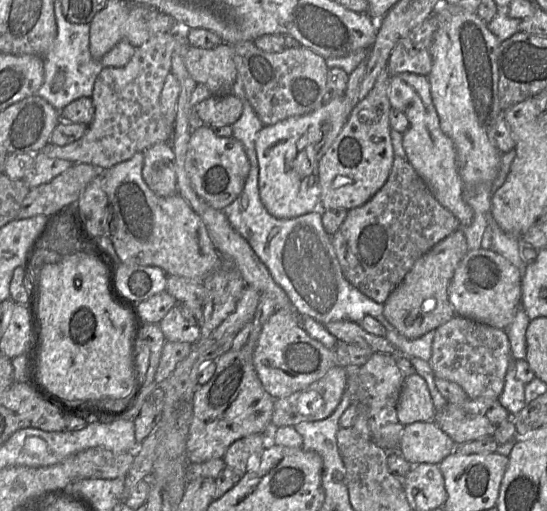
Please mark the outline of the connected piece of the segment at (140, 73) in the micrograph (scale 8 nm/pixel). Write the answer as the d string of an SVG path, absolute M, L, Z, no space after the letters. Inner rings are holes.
M176 24L170 31L151 36L144 44L135 49L131 60L123 67L104 67L97 76L91 99L95 113L92 122L84 136L66 146L57 146L47 143L41 150L50 158L64 159L73 164L92 164L101 169L110 169L113 166L129 160L137 152L144 152L155 144L170 143L173 136L173 128L170 126L161 112L160 94L169 73L171 73L171 58L177 44L178 32L186 32L191 28L184 28Z

